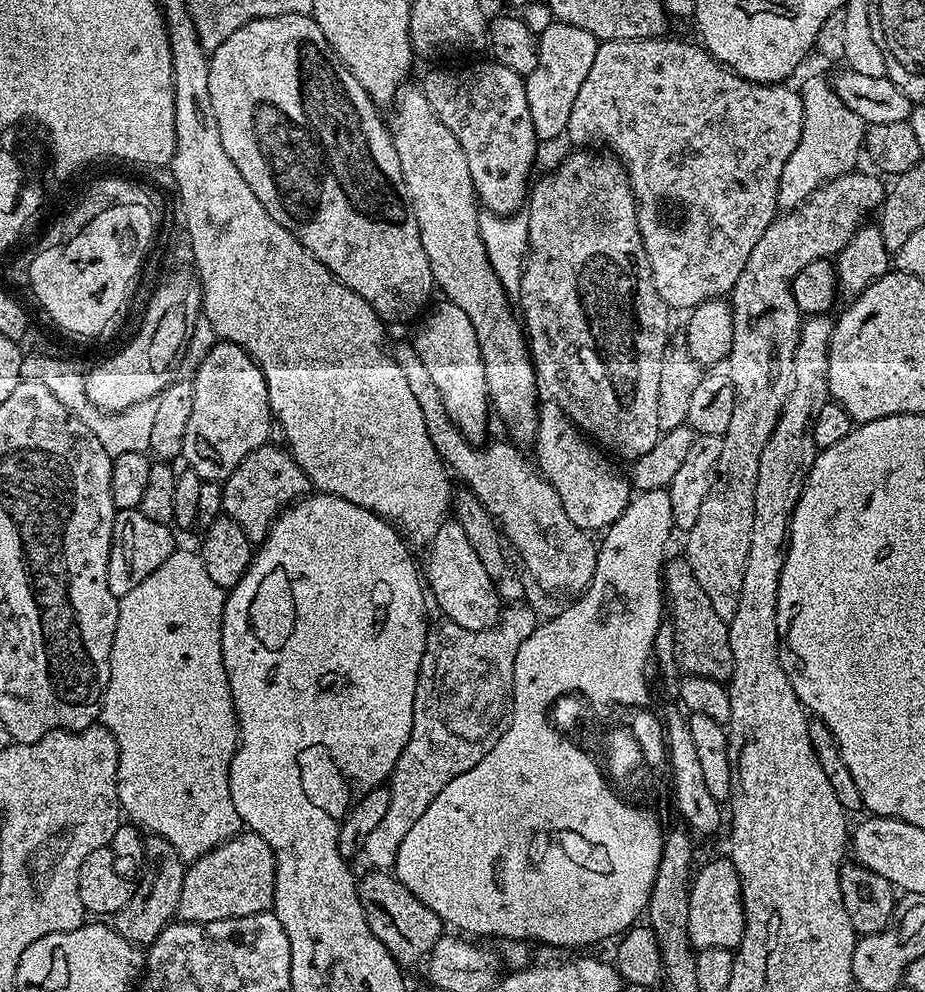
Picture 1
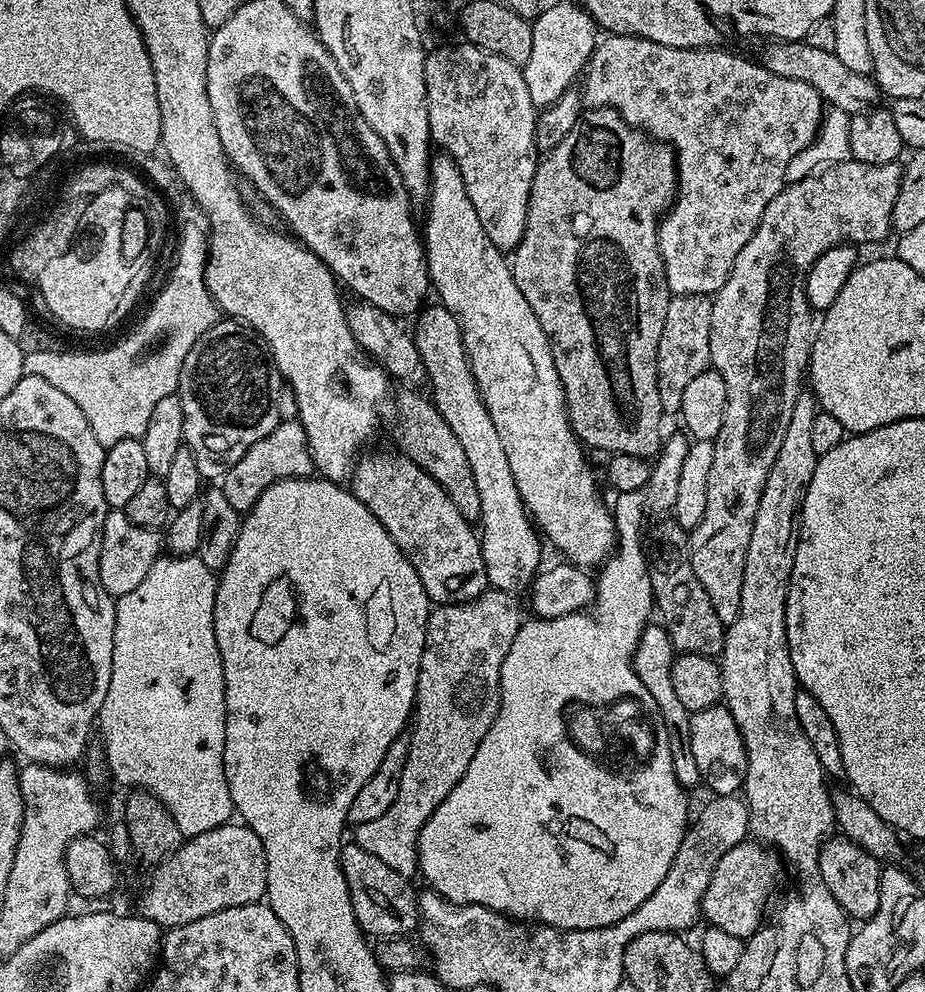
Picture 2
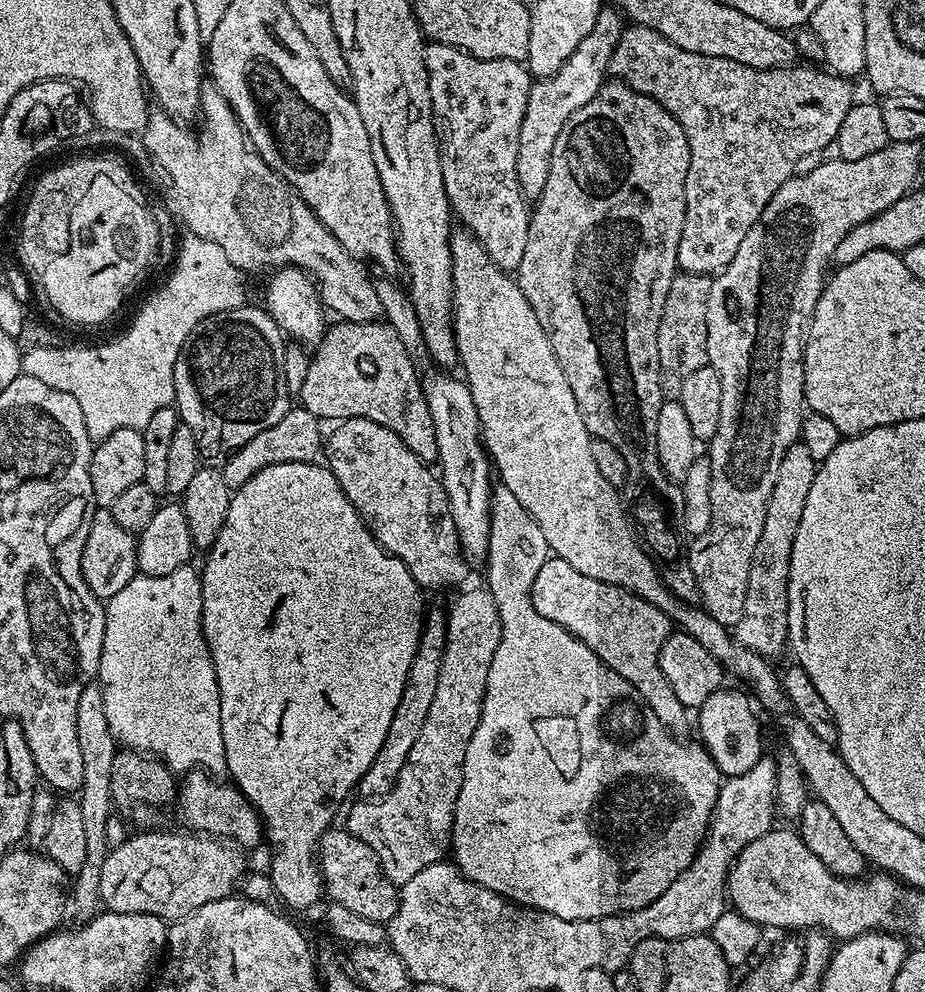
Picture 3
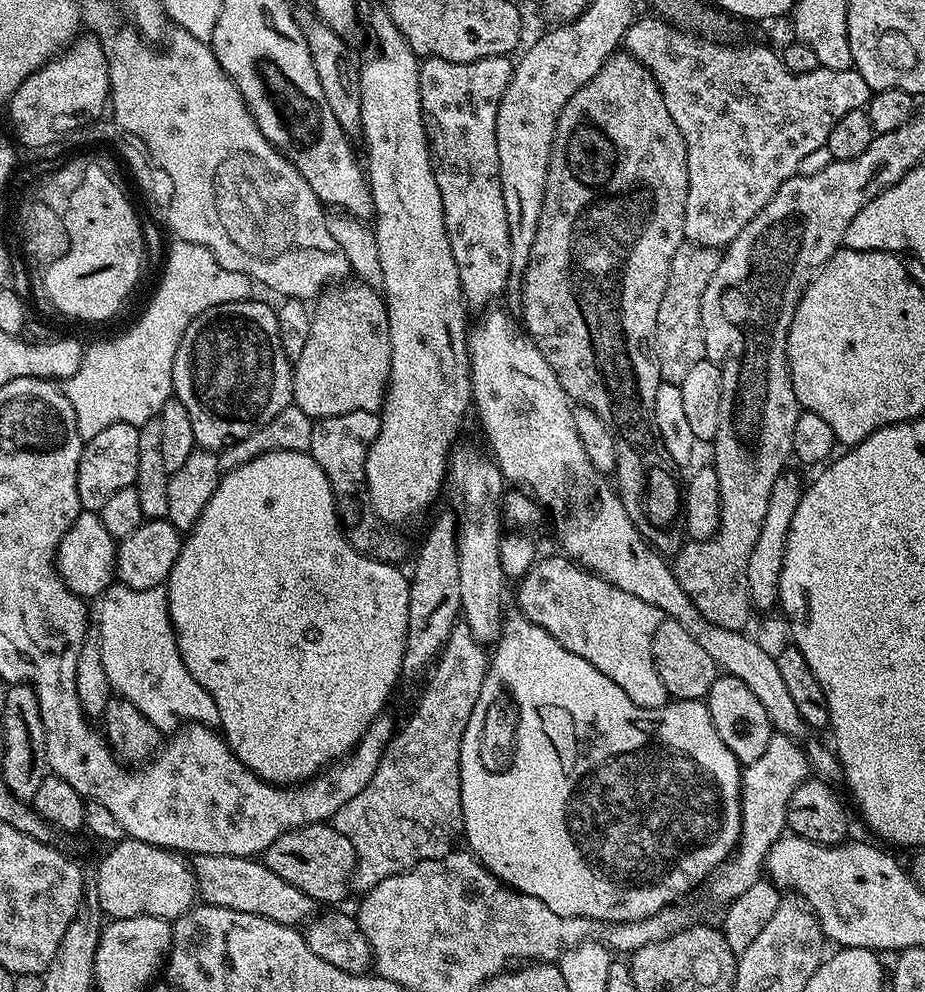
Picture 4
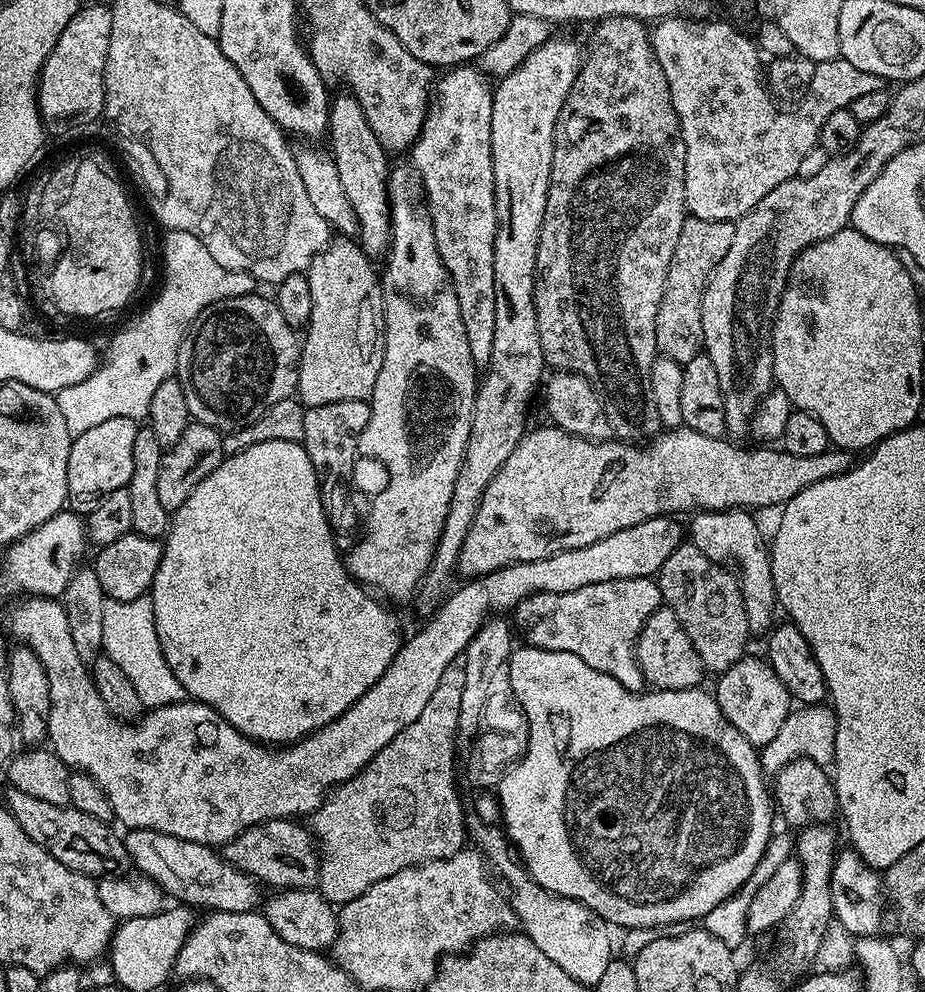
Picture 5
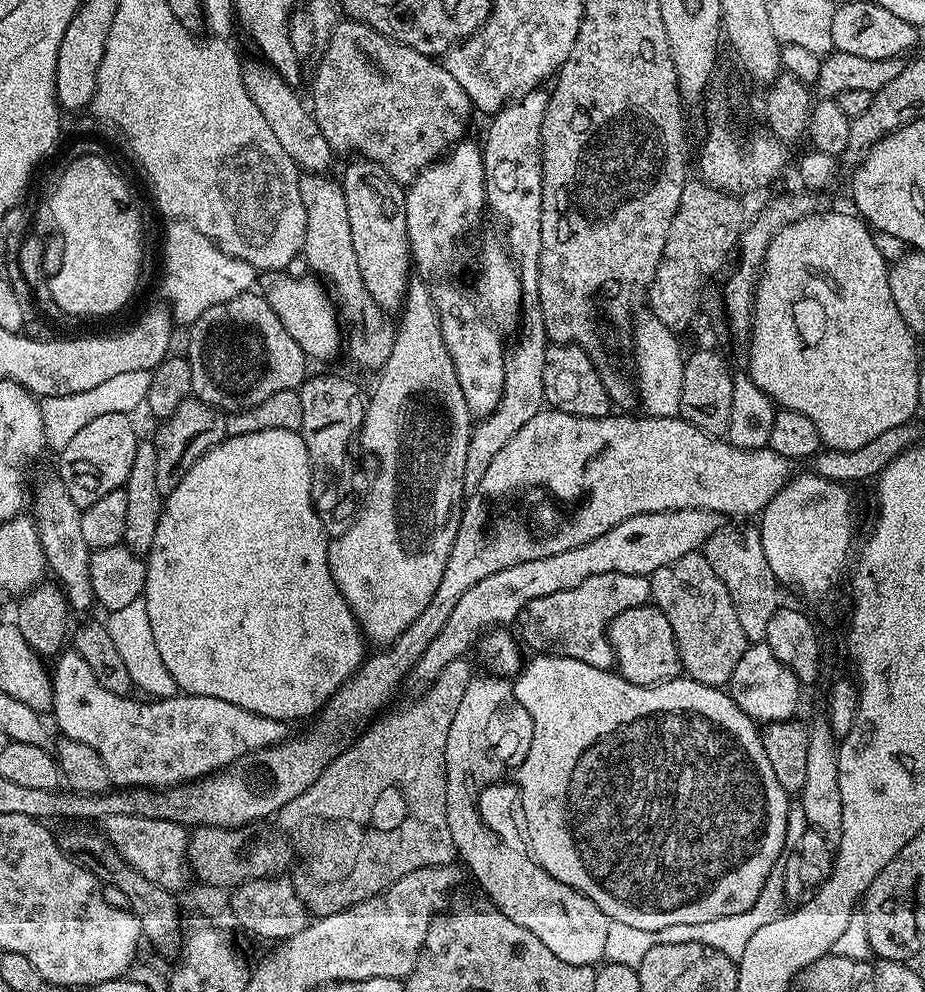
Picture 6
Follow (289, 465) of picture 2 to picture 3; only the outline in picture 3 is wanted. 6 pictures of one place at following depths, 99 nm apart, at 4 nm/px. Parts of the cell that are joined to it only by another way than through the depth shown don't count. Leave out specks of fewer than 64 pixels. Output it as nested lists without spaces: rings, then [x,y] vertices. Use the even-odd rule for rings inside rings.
[[[299,406],[289,407],[288,412],[282,414],[282,418],[278,418],[278,422],[274,422],[274,426],[266,426],[266,430],[262,430],[262,434],[254,434],[254,438],[250,438],[250,442],[246,442],[241,448],[235,449],[229,455],[232,457],[225,464],[222,464],[224,480],[228,483],[229,489],[241,488],[250,478],[254,478],[254,474],[258,474],[258,470],[266,470],[266,466],[274,466],[278,462],[313,463],[322,452],[322,432],[320,436],[320,428],[322,428],[321,420],[314,414],[310,414],[310,410]]]

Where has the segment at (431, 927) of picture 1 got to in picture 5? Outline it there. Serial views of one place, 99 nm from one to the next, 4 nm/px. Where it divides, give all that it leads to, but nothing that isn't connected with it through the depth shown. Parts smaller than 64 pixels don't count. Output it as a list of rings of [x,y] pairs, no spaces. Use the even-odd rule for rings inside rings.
[[[295,819],[267,820],[242,830],[229,844],[223,845],[222,855],[230,866],[254,877],[272,890],[312,888],[320,874],[320,857],[314,837],[303,823]]]

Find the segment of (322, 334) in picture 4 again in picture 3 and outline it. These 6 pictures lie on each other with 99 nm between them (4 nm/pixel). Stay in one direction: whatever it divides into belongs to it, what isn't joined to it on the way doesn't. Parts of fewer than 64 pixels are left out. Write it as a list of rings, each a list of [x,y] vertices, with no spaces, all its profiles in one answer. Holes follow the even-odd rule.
[[[387,322],[332,323],[315,345],[316,353],[311,353],[306,380],[298,395],[299,407],[310,410],[321,422],[370,418],[370,422],[394,430],[420,460],[435,461],[438,438],[434,438],[434,418],[430,418],[430,406],[420,389],[420,372],[406,346],[402,346],[402,338],[392,332]]]

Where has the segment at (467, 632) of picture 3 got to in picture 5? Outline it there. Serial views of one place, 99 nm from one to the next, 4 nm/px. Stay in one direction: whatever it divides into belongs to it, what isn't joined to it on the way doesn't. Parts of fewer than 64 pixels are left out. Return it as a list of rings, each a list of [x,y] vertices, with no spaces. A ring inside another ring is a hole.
[[[463,663],[452,664],[446,674],[442,674],[442,682],[438,682],[438,690],[426,702],[426,710],[406,730],[402,730],[389,744],[370,761],[366,767],[354,778],[350,778],[344,784],[338,784],[328,793],[323,804],[312,813],[310,817],[310,831],[318,841],[318,855],[320,857],[320,874],[318,877],[318,891],[329,904],[343,906],[349,904],[354,898],[358,898],[374,882],[382,882],[390,878],[390,874],[398,874],[398,870],[415,868],[418,864],[425,864],[431,860],[445,860],[461,851],[466,844],[466,819],[460,806],[460,792],[456,789],[456,760],[458,764],[458,749],[456,746],[456,731],[458,730],[458,714],[462,710],[462,686],[466,686],[466,674]]]

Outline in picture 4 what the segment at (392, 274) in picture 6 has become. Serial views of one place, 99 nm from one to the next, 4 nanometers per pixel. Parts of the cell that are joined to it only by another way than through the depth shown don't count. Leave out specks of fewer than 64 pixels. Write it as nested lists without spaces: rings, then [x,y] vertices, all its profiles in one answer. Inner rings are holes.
[[[315,14],[301,15],[299,17],[300,29],[306,38],[306,46],[310,50],[310,58],[314,58],[314,70],[318,70],[318,82],[322,82],[322,92],[326,94],[326,102],[330,102],[330,108],[334,110],[334,118],[338,118],[338,124],[342,130],[352,134],[359,129],[362,122],[362,98],[360,97],[360,64],[358,56],[352,53],[352,48],[345,37],[339,36],[334,30],[324,25],[323,20]]]

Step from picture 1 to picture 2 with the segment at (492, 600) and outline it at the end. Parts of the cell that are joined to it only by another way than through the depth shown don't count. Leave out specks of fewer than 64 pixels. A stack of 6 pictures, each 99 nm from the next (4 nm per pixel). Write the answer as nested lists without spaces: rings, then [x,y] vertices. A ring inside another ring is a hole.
[[[395,451],[367,452],[353,467],[350,490],[386,526],[386,534],[414,566],[429,601],[433,605],[464,604],[482,595],[489,583],[480,538],[470,521],[458,514],[450,494],[410,457]]]

